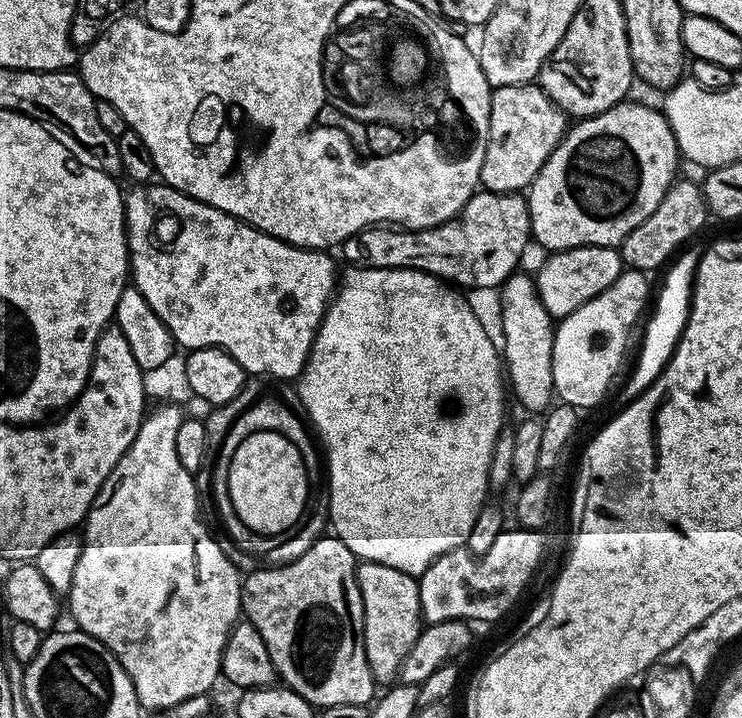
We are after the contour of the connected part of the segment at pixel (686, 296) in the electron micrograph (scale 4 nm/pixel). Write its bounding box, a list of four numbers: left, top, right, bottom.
[623,247,699,403]

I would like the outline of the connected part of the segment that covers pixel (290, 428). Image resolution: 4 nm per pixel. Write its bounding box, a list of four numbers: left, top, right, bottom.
[212,400,326,552]

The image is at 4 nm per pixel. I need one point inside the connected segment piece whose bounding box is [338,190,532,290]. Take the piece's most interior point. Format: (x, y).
(481, 248)

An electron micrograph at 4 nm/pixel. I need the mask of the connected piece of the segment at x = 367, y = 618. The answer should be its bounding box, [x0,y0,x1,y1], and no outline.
[356,562,422,686]

